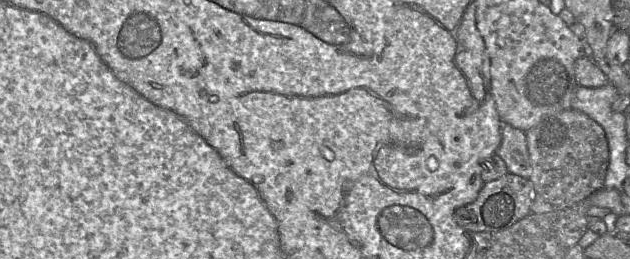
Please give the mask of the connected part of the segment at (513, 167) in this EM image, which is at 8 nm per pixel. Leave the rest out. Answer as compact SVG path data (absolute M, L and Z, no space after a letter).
M504 123L501 128L502 140L496 154L506 163L511 174L529 179L532 174L526 132Z

